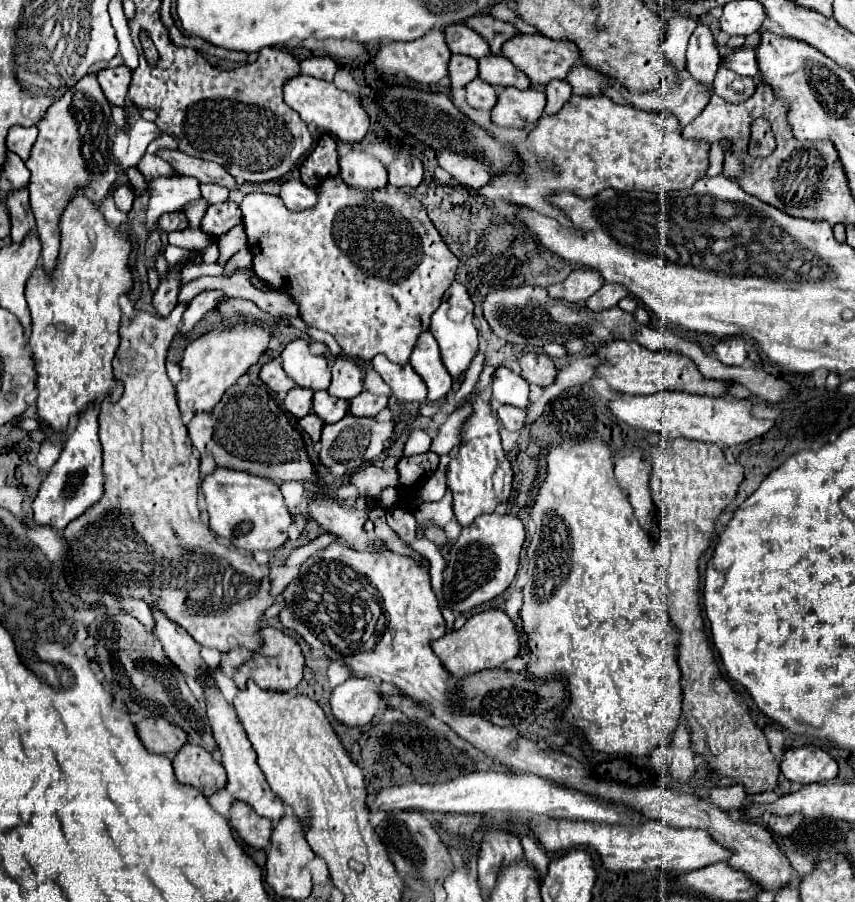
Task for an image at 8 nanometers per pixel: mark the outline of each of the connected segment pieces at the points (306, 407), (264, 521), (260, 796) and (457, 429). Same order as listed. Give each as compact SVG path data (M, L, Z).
M292 388L292 392L288 392L282 400L284 410L294 416L294 418L302 418L310 412L310 404L312 404L312 390L306 388Z
M216 468L214 474L204 478L202 492L208 504L210 528L224 542L230 542L246 552L276 550L286 542L292 516L284 504L284 496L276 482L252 476L248 472Z
M216 668L210 670L210 676L204 676L204 684L206 684L204 692L206 692L206 712L208 712L210 726L212 726L212 734L214 734L214 740L218 744L218 750L222 754L222 766L224 766L224 770L228 774L228 784L224 788L236 800L242 800L242 802L250 804L260 816L270 818L272 822L280 822L280 816L286 814L286 806L282 804L280 798L274 796L274 792L270 790L264 774L260 772L260 766L256 764L256 752L254 752L252 744L248 742L242 724L238 722L236 710L224 700L222 692L218 690L214 674L216 674Z
M466 400L458 410L454 410L448 420L440 426L438 436L432 440L430 450L436 452L438 456L448 454L452 448L456 448L460 444L460 434L462 434L462 426L464 422L470 418L472 414L472 400Z

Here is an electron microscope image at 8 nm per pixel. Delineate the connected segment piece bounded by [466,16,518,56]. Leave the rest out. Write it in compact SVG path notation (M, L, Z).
M472 16L466 20L466 26L474 28L488 42L494 56L502 54L504 42L518 34L518 30L510 22L502 22L492 16Z

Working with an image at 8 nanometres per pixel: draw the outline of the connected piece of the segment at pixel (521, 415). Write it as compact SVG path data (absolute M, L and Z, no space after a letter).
M500 406L498 418L502 420L502 426L510 432L520 432L526 426L526 410L516 406Z

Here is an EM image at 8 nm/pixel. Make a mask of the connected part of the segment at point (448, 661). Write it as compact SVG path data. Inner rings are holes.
M488 610L474 614L460 630L446 632L440 640L432 642L432 652L440 658L448 674L456 680L480 672L484 668L496 668L502 662L514 658L518 654L520 642L514 630L514 622L502 610Z

